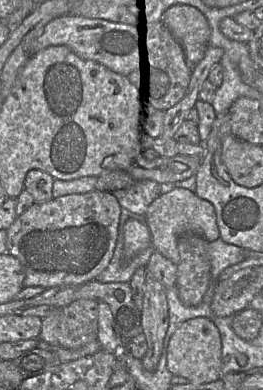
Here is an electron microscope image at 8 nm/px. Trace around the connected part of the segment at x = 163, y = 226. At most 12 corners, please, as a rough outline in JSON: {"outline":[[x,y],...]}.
{"outline":[[184,188],[160,193],[144,217],[152,248],[175,265],[177,239],[219,238],[213,205]]}

